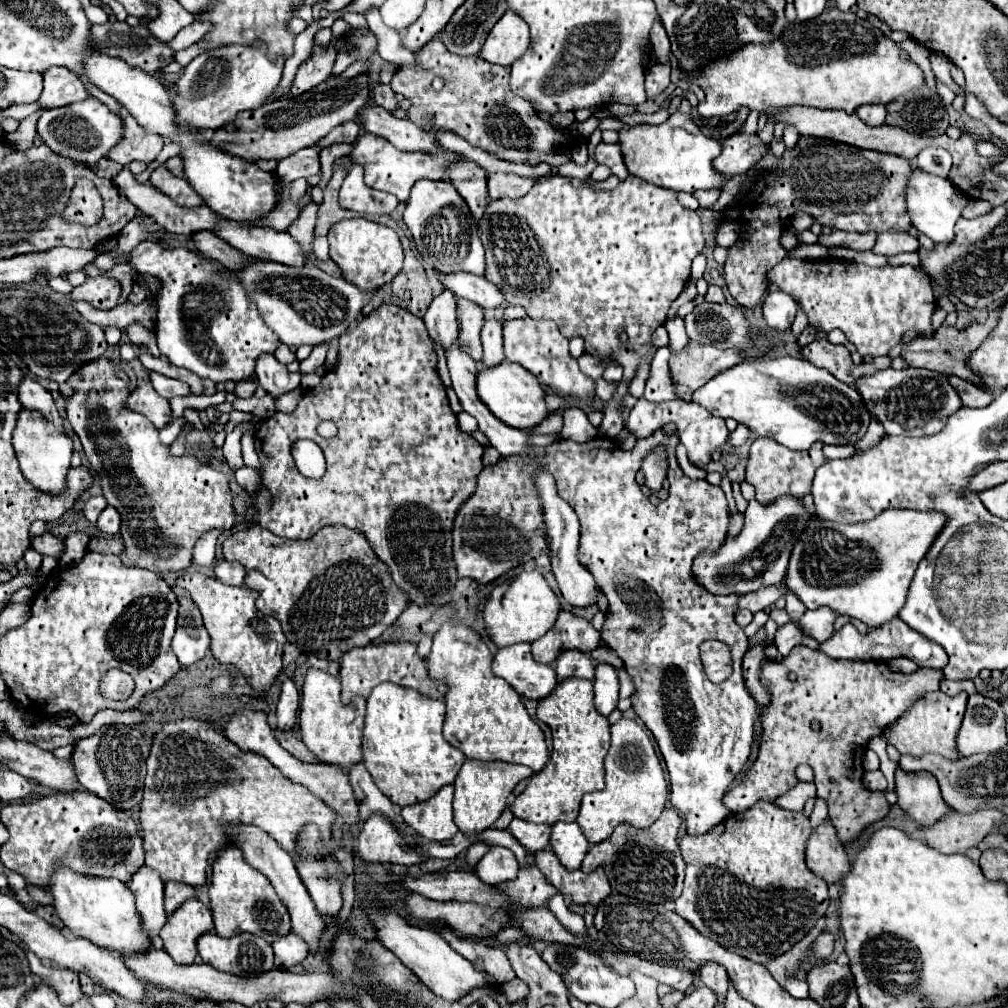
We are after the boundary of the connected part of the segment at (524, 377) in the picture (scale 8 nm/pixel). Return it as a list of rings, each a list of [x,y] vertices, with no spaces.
[[[503,361],[497,367],[487,367],[479,371],[477,373],[477,395],[497,419],[517,429],[529,429],[537,425],[539,421],[543,421],[549,413],[543,401],[545,393],[539,381],[533,375],[529,375],[527,369],[511,361]]]

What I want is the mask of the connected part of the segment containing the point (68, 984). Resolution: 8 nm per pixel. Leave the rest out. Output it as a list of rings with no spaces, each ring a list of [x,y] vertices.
[[[27,949],[25,951],[27,955],[27,961],[31,965],[31,971],[41,979],[41,981],[49,981],[53,983],[55,987],[55,993],[57,997],[61,999],[61,1003],[65,1005],[73,1005],[77,1001],[77,995],[83,995],[81,987],[79,987],[79,979],[77,979],[77,973],[69,971],[69,969],[59,969],[59,967],[43,967],[41,961]]]

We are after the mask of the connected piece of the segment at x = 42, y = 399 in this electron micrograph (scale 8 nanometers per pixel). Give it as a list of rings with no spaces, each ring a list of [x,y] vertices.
[[[25,377],[21,381],[21,385],[19,385],[19,401],[21,401],[23,407],[27,407],[31,411],[39,411],[45,417],[47,423],[57,427],[57,431],[63,431],[63,419],[61,419],[59,411],[55,409],[53,397],[39,383],[35,383],[33,379]]]

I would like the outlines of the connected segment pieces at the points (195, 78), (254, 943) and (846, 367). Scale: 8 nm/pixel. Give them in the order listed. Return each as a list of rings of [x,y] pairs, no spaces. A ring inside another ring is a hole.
[[[255,41],[253,45],[223,45],[219,49],[209,49],[199,53],[181,73],[181,77],[177,79],[177,97],[173,97],[175,103],[175,111],[177,111],[177,119],[181,119],[181,123],[189,123],[189,127],[193,129],[219,129],[223,127],[223,123],[233,121],[235,115],[239,111],[249,111],[249,109],[257,109],[261,107],[267,97],[275,91],[275,87],[281,81],[283,75],[283,57],[275,57],[269,59],[267,55],[267,47],[263,41]]]
[[[211,931],[199,937],[197,949],[203,963],[215,967],[217,971],[249,977],[263,975],[273,969],[271,945],[251,933],[239,933],[231,939],[223,939]]]
[[[825,337],[815,339],[813,343],[801,347],[801,353],[807,361],[831,371],[839,381],[843,381],[847,385],[853,385],[859,377],[873,375],[875,371],[887,369],[891,365],[891,357],[887,357],[887,355],[877,357],[871,365],[867,365],[867,363],[853,365],[849,349],[845,345],[833,345]]]

